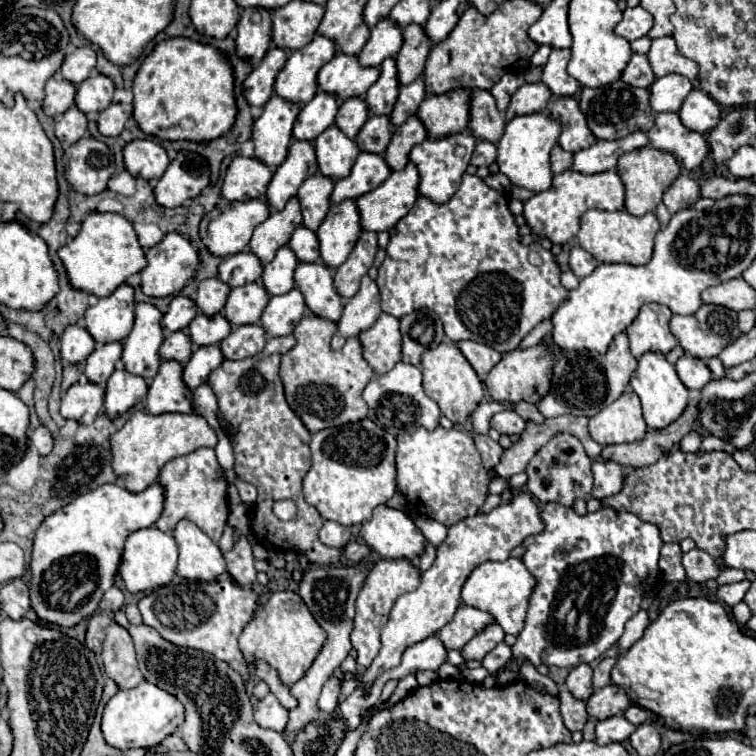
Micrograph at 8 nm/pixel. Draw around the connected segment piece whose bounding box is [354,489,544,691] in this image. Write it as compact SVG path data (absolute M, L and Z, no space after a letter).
M520 489L514 491L512 503L500 503L490 513L474 515L452 525L444 543L436 547L434 565L428 571L420 573L420 585L412 593L396 599L396 603L392 605L388 623L382 629L382 649L366 669L358 669L358 675L354 675L358 685L368 691L380 673L400 665L400 657L410 645L438 633L460 607L460 591L472 569L484 561L508 559L510 551L520 545L528 535L540 531L540 527L544 527L544 523L540 523L538 503L532 499L532 495Z

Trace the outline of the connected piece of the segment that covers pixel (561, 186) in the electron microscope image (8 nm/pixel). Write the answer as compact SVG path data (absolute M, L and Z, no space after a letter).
M564 171L554 175L552 187L548 191L536 193L532 199L524 203L524 219L534 237L546 237L554 245L570 243L578 233L580 217L588 209L604 209L618 211L624 207L624 185L616 171L604 171L596 175L582 175L576 171Z

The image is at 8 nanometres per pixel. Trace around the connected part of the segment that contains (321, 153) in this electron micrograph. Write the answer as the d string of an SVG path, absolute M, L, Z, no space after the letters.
M336 125L328 127L314 139L314 151L318 159L318 169L324 177L344 179L350 175L352 163L360 153L356 143L348 139Z

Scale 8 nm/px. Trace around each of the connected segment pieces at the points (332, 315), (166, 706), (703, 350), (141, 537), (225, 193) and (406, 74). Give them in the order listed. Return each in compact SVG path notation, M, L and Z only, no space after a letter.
M300 263L294 273L294 283L296 283L296 289L300 289L300 293L304 295L306 307L314 315L330 321L340 319L342 297L336 293L332 271L326 265Z
M142 681L134 689L118 691L104 707L102 713L102 735L108 745L120 751L138 749L138 747L152 747L164 741L164 737L172 735L180 723L184 721L184 707L174 695L168 695L164 689Z
M702 305L694 315L686 315L686 317L674 315L670 319L670 331L688 355L702 359L702 361L708 361L714 355L718 355L728 343L732 343L740 335L736 313L732 309L718 307L718 305Z
M146 527L128 535L118 573L124 579L126 589L130 593L138 593L160 585L168 585L176 575L176 563L178 563L178 547L174 537L168 533L162 533L156 527Z
M234 157L226 169L222 181L222 197L228 201L248 201L260 199L266 193L266 187L272 179L272 169L262 161L250 157Z
M408 25L402 31L402 47L394 57L400 85L408 85L422 77L430 47L432 43L424 35L424 29L420 25Z

